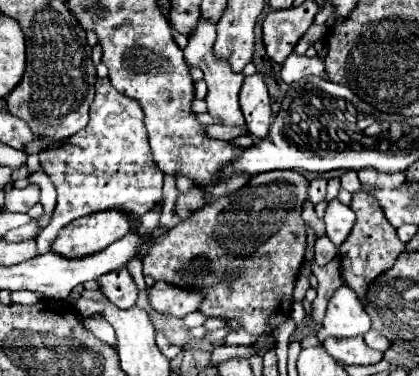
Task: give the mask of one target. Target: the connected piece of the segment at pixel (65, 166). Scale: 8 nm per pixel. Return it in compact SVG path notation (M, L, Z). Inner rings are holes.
M108 78L96 80L88 128L70 136L62 148L42 152L40 164L56 186L58 204L50 224L36 236L38 256L50 250L46 244L52 244L64 224L72 220L108 208L122 208L132 216L132 224L136 226L140 216L162 200L164 174L152 158L142 106L134 98L120 94Z

